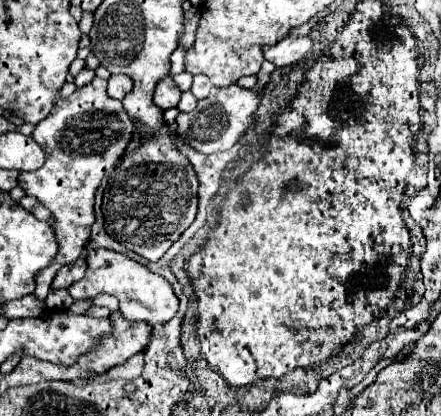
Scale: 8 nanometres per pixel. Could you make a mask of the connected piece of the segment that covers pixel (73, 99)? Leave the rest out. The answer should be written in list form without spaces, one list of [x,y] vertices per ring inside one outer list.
[[[94,78],[88,86],[76,90],[66,100],[56,102],[52,114],[48,114],[34,130],[36,142],[46,152],[46,164],[34,172],[22,172],[18,184],[26,194],[38,198],[56,216],[56,238],[60,252],[52,264],[36,276],[36,298],[44,300],[50,292],[50,284],[60,266],[82,256],[82,250],[90,238],[94,224],[94,192],[100,180],[116,166],[126,152],[134,134],[134,124],[128,118],[120,100],[114,100],[106,92],[106,82]]]

